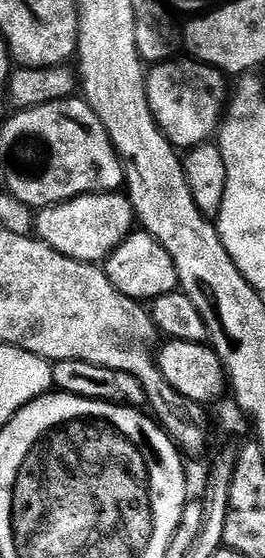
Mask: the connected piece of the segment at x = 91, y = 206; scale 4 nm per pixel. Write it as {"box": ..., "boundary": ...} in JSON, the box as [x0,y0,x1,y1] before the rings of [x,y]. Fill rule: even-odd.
{"box":[33,192,136,265],"boundary":[[[125,192],[89,193],[47,209],[37,210],[33,232],[48,247],[76,259],[97,265],[114,256],[135,232],[136,216],[133,203]]]}

